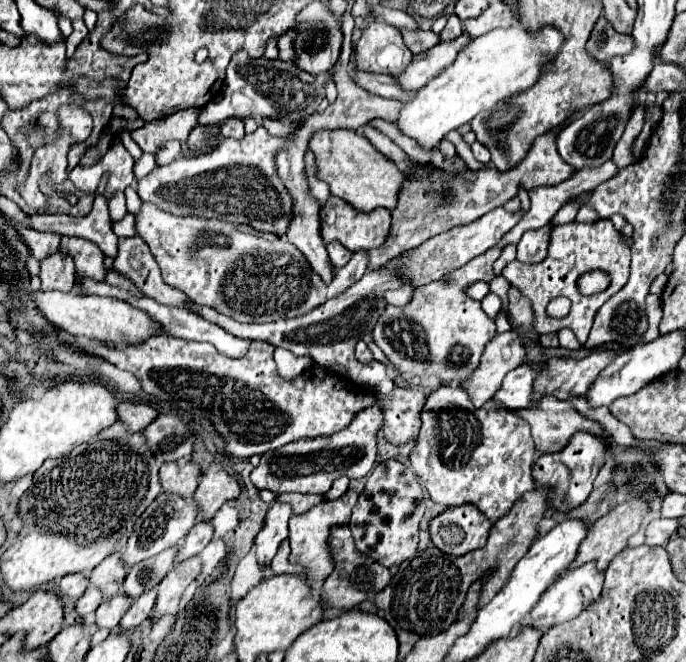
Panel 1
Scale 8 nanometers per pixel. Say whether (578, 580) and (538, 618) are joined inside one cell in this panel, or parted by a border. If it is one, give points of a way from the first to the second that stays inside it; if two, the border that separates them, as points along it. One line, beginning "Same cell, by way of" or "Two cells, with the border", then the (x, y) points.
Same cell, by way of (556, 595)

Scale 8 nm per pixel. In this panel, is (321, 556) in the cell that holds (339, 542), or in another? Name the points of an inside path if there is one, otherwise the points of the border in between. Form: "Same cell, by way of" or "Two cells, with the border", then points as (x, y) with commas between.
Two cells, with the border (321, 596), (324, 582), (326, 582), (326, 578), (330, 576), (335, 568), (335, 560), (329, 547), (331, 529), (336, 526), (348, 525)

